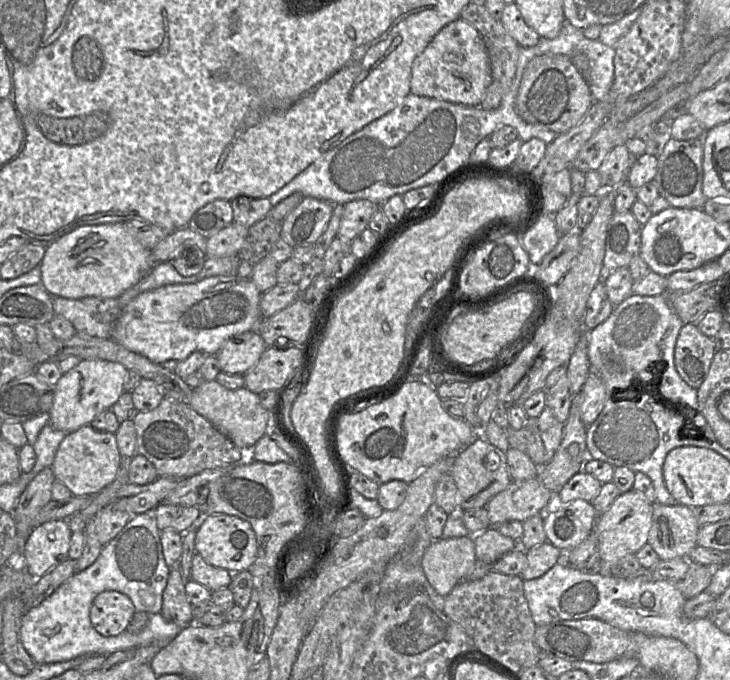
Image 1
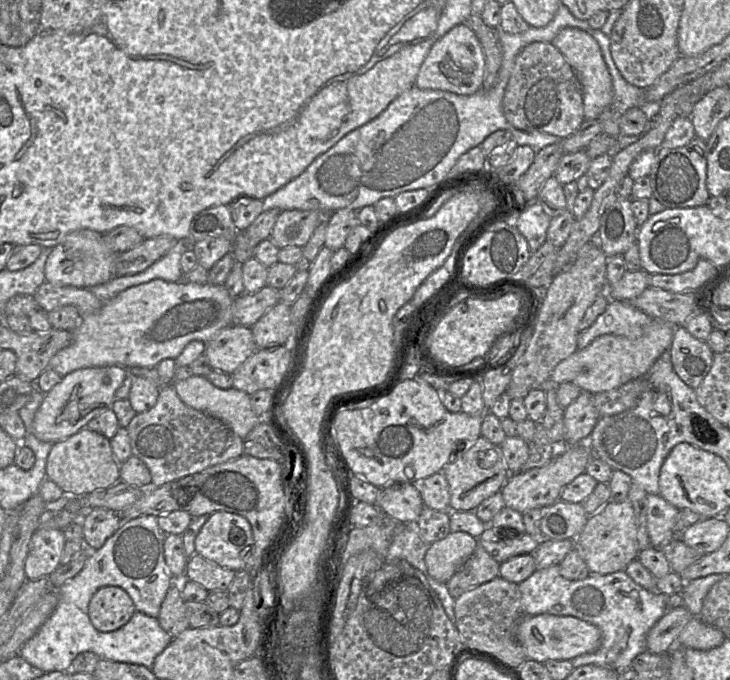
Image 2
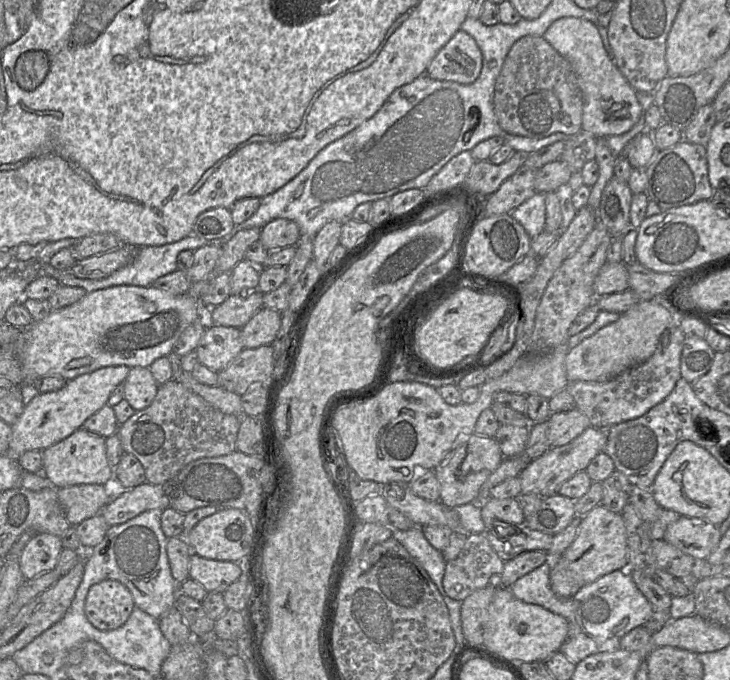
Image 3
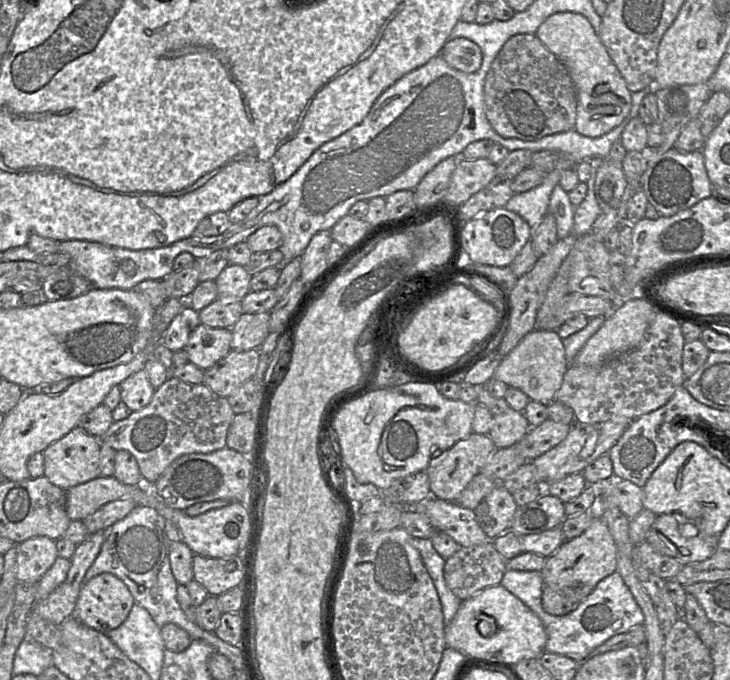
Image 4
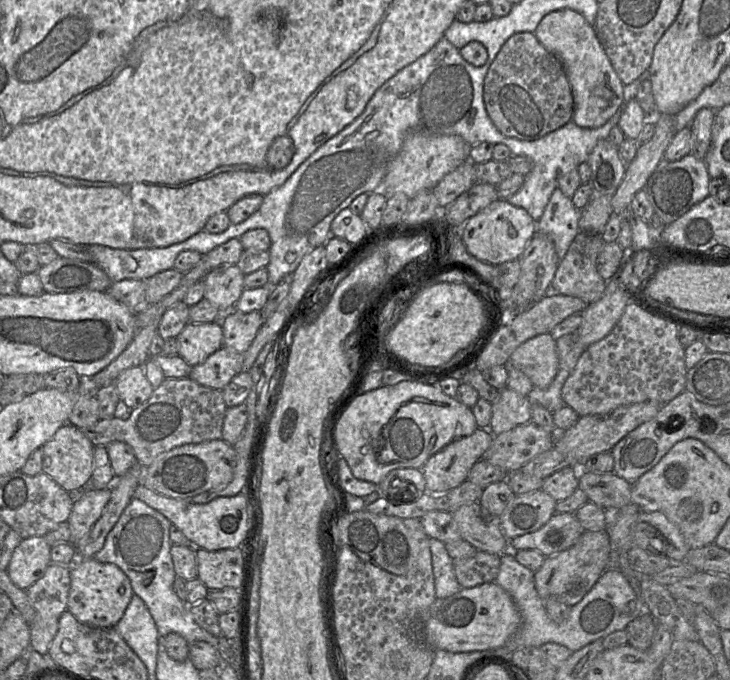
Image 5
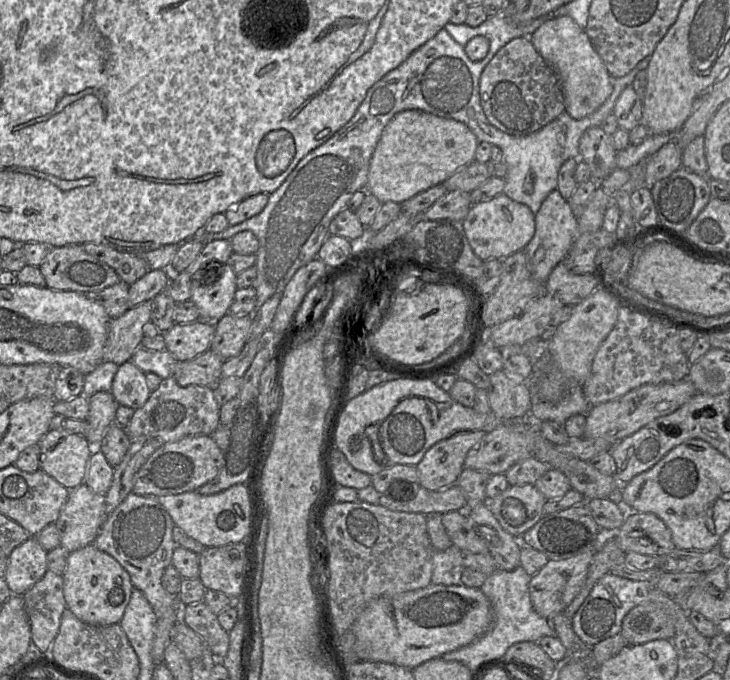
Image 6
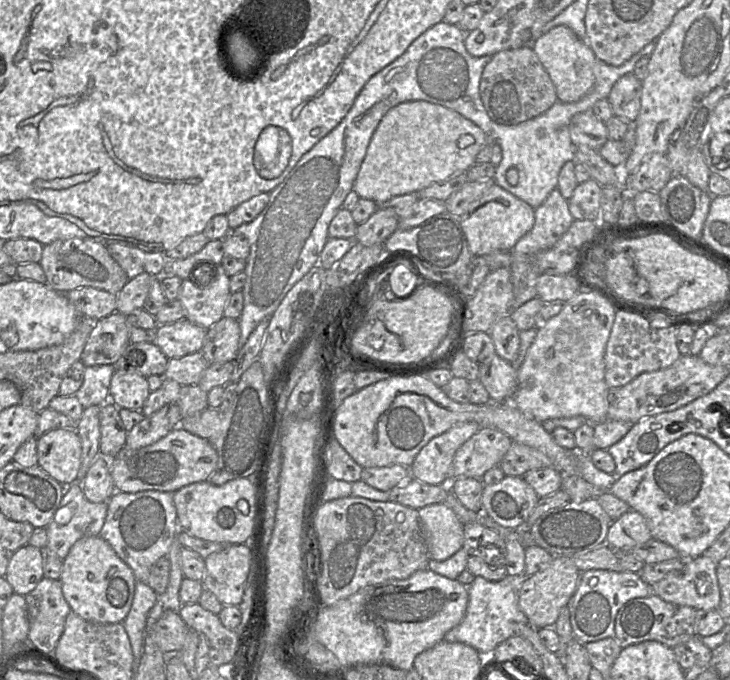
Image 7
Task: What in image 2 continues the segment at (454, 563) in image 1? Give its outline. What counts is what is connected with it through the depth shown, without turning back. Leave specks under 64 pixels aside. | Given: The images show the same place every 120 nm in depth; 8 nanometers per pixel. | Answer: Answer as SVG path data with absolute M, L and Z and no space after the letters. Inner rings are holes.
M459 531L430 544L425 554L425 564L431 577L447 583L455 572L474 553L478 539Z

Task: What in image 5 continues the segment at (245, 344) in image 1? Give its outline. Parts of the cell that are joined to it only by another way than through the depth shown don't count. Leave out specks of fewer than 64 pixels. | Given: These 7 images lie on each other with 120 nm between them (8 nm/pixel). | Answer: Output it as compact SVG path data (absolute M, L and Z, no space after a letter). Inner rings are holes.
M220 322L189 323L176 340L178 355L193 367L223 347L223 329Z

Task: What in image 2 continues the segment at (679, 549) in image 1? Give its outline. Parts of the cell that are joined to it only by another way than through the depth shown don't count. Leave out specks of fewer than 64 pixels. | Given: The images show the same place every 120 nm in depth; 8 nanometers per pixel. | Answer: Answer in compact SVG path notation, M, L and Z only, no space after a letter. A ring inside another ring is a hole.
M647 494L647 531L651 547L663 548L677 537L674 525L679 509L668 503L659 494Z

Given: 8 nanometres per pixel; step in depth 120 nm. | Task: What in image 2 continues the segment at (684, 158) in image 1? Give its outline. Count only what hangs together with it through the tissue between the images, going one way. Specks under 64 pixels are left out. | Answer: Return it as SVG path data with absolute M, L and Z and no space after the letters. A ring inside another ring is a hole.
M695 137L685 146L678 148L662 145L656 151L656 159L649 177L652 197L666 208L692 208L707 205L710 195L706 186L706 141Z

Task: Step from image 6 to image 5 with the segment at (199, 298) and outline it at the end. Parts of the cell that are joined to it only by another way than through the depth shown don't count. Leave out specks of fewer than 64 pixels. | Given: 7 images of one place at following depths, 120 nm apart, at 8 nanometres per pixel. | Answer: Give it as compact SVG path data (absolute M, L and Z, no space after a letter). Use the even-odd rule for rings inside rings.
M220 265L202 279L204 298L221 312L235 309L244 287L245 274L235 265Z

